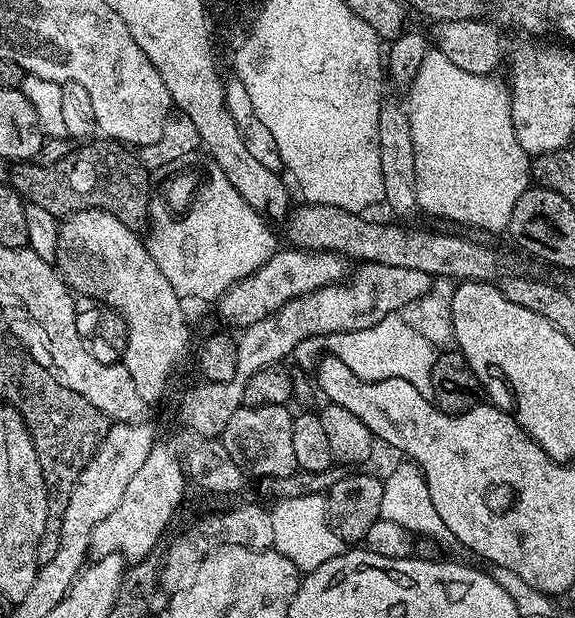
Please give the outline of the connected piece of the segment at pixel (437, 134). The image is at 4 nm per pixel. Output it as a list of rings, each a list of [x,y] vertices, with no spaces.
[[[431,52],[431,62],[421,64],[415,83],[409,87],[411,102],[411,131],[415,153],[415,197],[418,209],[437,218],[476,226],[479,230],[506,231],[509,216],[513,216],[513,204],[533,182],[532,159],[517,142],[511,119],[511,97],[508,87],[495,76],[471,75],[461,71],[438,52]]]

